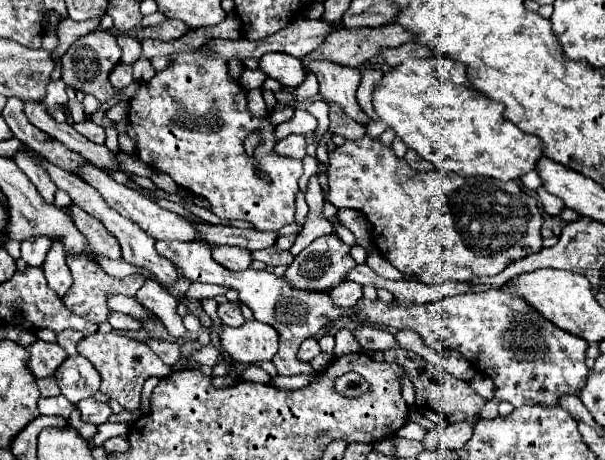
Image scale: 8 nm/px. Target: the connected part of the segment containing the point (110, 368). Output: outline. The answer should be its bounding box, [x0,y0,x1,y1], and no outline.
[78,332,172,412]

